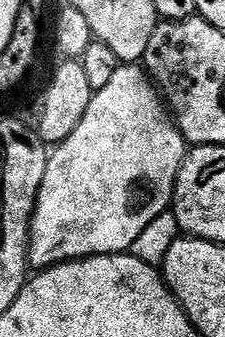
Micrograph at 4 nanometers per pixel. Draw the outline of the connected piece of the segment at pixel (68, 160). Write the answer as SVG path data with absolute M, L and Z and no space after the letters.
M135 63L120 64L113 79L91 94L89 111L77 123L77 131L50 150L45 179L35 200L28 241L28 262L35 269L51 268L87 257L126 253L132 243L157 219L168 212L175 196L175 180L189 146L171 116L147 70Z

